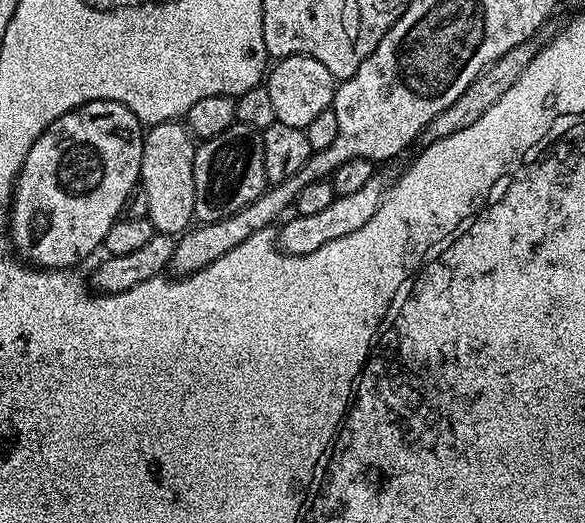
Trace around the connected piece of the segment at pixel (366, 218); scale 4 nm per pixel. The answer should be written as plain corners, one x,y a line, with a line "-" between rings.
376,171
373,172
370,183
365,183
359,191
354,191
351,195
336,197
334,203
330,203
330,207
325,207
323,211
317,211
314,215
296,213
289,216
279,226
280,233
278,229
279,248
292,255
310,255
318,251
318,247
326,247
326,243
334,243
334,239
342,239
350,235
350,231
358,231
358,227
370,223
374,211
378,211
378,207
388,196
393,184
394,177
388,173

